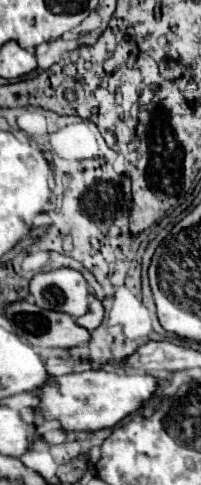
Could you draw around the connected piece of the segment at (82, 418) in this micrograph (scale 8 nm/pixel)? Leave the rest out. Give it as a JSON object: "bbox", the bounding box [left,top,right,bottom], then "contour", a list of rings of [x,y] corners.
{"bbox":[33,370,157,432],"contour":[[[87,370],[79,374],[65,374],[59,378],[49,378],[43,388],[39,388],[39,406],[33,408],[35,416],[43,416],[45,420],[59,420],[61,428],[65,432],[95,432],[103,428],[113,428],[117,422],[121,422],[127,414],[135,412],[143,400],[149,400],[155,392],[157,378],[149,374],[115,374],[115,372],[105,372],[105,370]]]}

